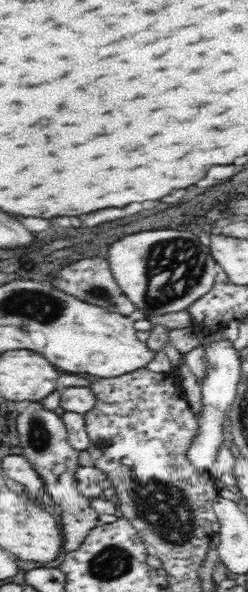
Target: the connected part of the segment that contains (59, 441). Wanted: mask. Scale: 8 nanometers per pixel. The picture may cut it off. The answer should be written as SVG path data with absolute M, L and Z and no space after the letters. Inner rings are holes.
M31 401L27 409L17 416L16 426L21 444L21 454L32 465L38 478L42 481L44 493L49 495L50 499L54 502L54 506L62 511L62 548L65 553L73 552L83 544L87 532L96 525L101 524L99 520L97 520L98 513L90 507L90 498L82 496L77 490L77 482L74 478L74 473L80 465L78 463L79 451L72 448L72 445L67 441L67 430L62 419L51 412L51 410L44 410L41 408L41 406L39 406L39 401Z

